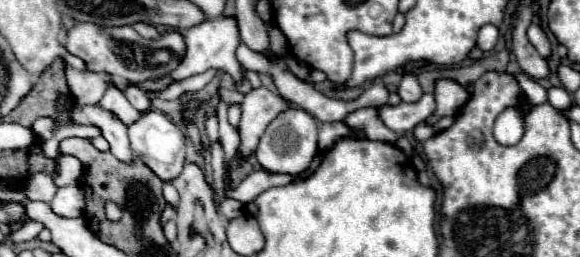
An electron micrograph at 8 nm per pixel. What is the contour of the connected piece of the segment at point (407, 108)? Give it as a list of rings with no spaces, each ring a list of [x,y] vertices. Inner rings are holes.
[[[424,93],[420,97],[420,101],[416,101],[416,103],[404,103],[402,101],[396,107],[392,107],[392,105],[380,107],[380,117],[388,129],[402,135],[406,131],[412,131],[424,119],[428,119],[434,113],[434,109],[436,109],[434,95]]]

